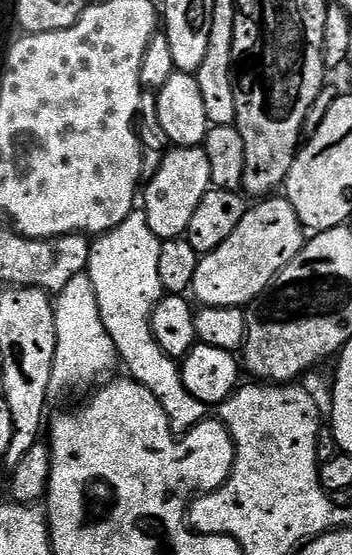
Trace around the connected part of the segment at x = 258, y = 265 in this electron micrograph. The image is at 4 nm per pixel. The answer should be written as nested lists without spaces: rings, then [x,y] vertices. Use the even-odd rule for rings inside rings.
[[[263,198],[256,206],[248,207],[245,218],[237,225],[237,230],[217,246],[217,250],[205,252],[200,255],[197,274],[193,274],[190,295],[194,297],[202,307],[212,308],[213,306],[229,306],[230,308],[243,308],[253,301],[258,300],[260,294],[273,282],[273,278],[297,258],[305,243],[305,229],[297,218],[297,210],[285,198]]]

